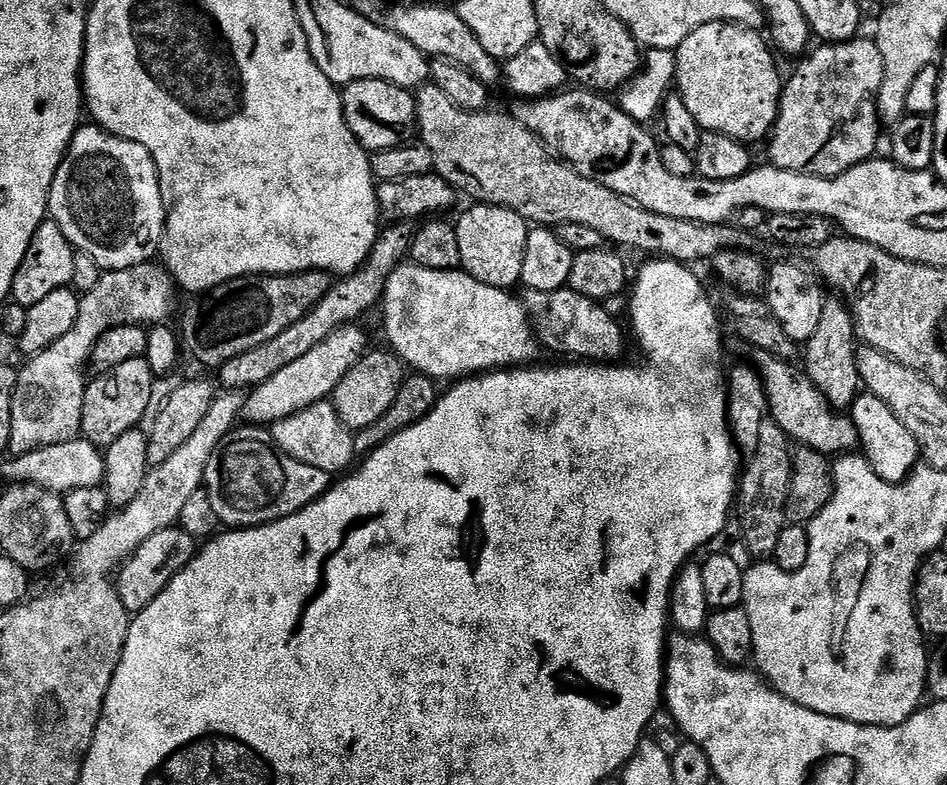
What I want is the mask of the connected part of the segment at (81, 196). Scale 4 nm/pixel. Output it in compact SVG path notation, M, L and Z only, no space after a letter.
M91 127L76 129L54 174L48 195L51 219L73 248L90 254L101 269L117 272L149 263L161 251L166 215L154 158L138 142Z

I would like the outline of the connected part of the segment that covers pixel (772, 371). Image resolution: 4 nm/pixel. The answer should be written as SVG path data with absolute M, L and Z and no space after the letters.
M755 350L751 355L751 363L760 373L768 395L770 419L782 426L789 441L812 448L829 458L851 453L857 447L858 437L851 415L841 414L833 408L803 367L787 360L779 360L774 354L766 354L766 350Z

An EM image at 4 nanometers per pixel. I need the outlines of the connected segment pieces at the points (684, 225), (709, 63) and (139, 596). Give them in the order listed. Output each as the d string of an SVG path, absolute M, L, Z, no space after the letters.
M431 82L423 85L415 93L415 97L418 136L434 154L436 175L450 182L452 187L463 195L465 192L466 195L473 196L471 198L473 201L509 208L536 226L578 222L582 226L590 226L590 230L598 230L598 234L602 234L605 241L613 245L625 244L636 252L652 252L648 254L656 258L679 260L689 266L695 265L695 260L707 261L722 250L731 248L752 250L757 247L755 245L757 237L739 226L733 226L731 223L699 224L678 218L666 218L666 214L654 214L622 194L606 190L606 186L578 174L578 170L574 170L572 165L553 154L543 140L539 140L529 128L522 126L522 122L516 120L515 115L508 113L507 116L504 112L492 112L493 110L467 112L454 102L450 102L450 98L442 94L439 86Z
M710 22L706 26L698 26L698 30L694 30L694 34L690 34L690 38L686 38L686 42L675 49L675 87L703 131L726 134L741 144L752 146L755 145L755 140L760 140L763 136L765 139L776 127L776 120L780 117L782 76L780 80L780 72L776 69L776 60L772 57L773 49L769 41L765 37L764 41L760 35L757 29L739 24Z
M178 526L150 534L150 538L146 538L146 542L142 542L142 546L138 546L138 550L134 550L132 557L122 565L114 580L129 614L146 610L146 606L150 606L150 602L154 602L168 583L196 557L197 551L198 541Z

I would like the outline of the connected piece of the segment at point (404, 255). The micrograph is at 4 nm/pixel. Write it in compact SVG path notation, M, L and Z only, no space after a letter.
M389 223L377 236L367 262L355 272L347 273L343 278L337 279L330 291L315 304L311 312L298 318L294 326L286 326L286 330L282 330L278 338L270 338L270 342L246 354L238 354L238 358L230 358L226 363L219 365L220 380L225 384L223 387L228 390L256 389L262 382L274 378L278 370L304 357L309 350L314 350L318 342L326 342L330 334L345 328L347 324L356 324L359 316L366 315L375 304L377 307L383 301L390 274L394 274L394 270L409 259L413 235L414 228L411 223Z

